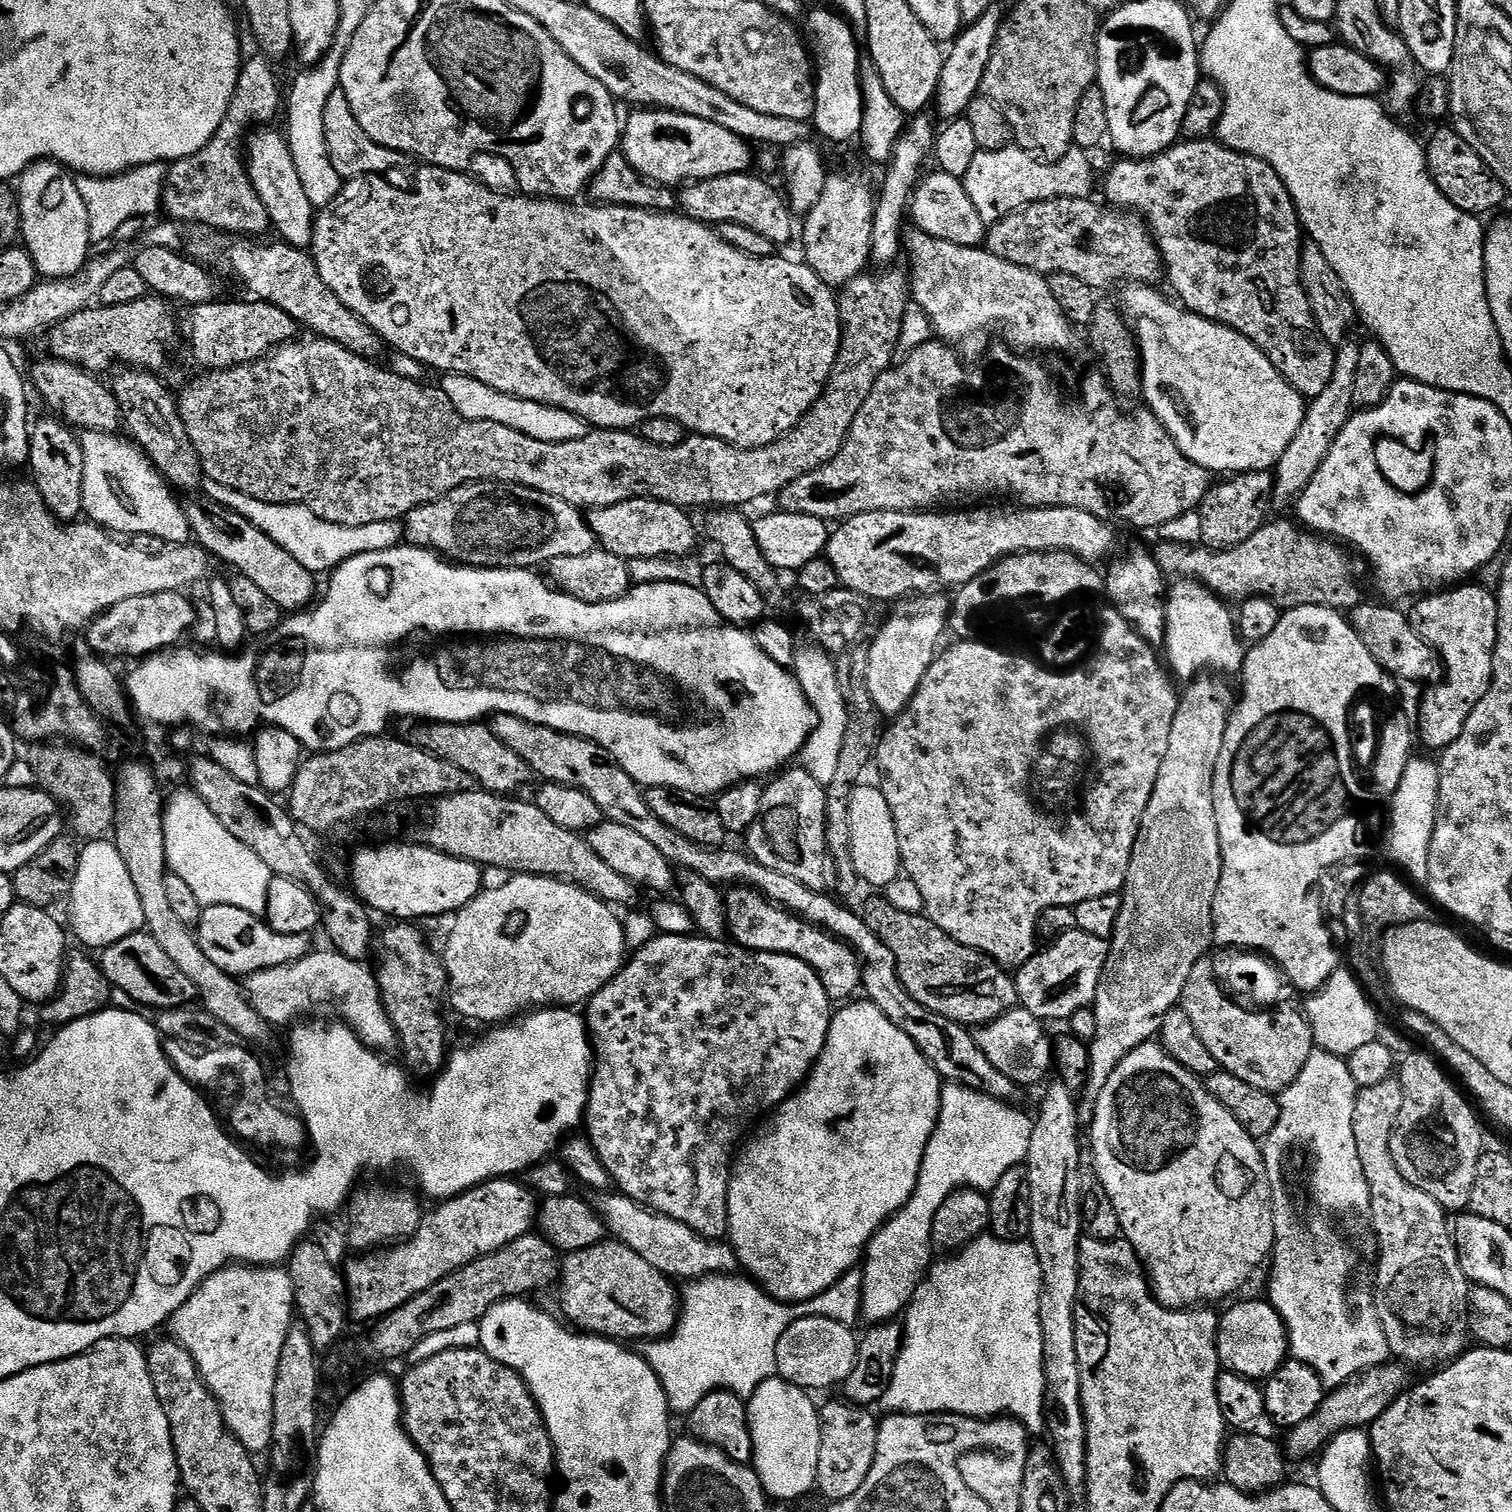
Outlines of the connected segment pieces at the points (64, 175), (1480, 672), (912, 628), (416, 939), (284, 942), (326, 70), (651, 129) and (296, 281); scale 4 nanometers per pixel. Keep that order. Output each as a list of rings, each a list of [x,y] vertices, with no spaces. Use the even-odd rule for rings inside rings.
[[[37,160],[18,177],[18,199],[20,201],[20,236],[23,247],[28,249],[37,273],[49,280],[67,279],[76,275],[90,259],[90,239],[86,204],[76,186],[77,177],[62,164],[54,160]]]
[[[1473,582],[1438,590],[1419,597],[1406,615],[1411,628],[1435,649],[1444,667],[1444,677],[1429,685],[1418,708],[1417,739],[1442,752],[1465,728],[1474,706],[1488,693],[1493,680],[1492,651],[1497,642],[1497,600],[1495,593]]]
[[[892,616],[880,628],[880,633],[868,648],[868,664],[863,665],[866,686],[877,713],[884,718],[895,718],[914,698],[926,670],[936,659],[936,643],[946,632],[946,620],[941,616]]]
[[[392,922],[384,933],[379,933],[378,948],[384,953],[380,956],[380,968],[375,969],[376,982],[380,987],[380,997],[384,1003],[386,1014],[396,1031],[399,1051],[404,1051],[403,1063],[407,1071],[413,1077],[428,1076],[432,1078],[439,1073],[446,1063],[449,1055],[449,1045],[444,1045],[444,1020],[440,1017],[440,999],[443,1001],[446,996],[446,985],[448,983],[448,970],[444,967],[443,959],[434,949],[428,945],[424,937],[423,927],[412,922]]]
[[[212,902],[201,911],[200,920],[194,926],[196,944],[202,946],[202,954],[214,962],[222,971],[229,976],[243,978],[254,974],[258,970],[266,970],[274,966],[282,966],[294,962],[298,958],[307,956],[310,951],[308,936],[302,934],[278,934],[261,917],[250,914],[246,910],[238,910],[238,906],[226,906],[222,902]]]
[[[329,54],[319,64],[304,70],[304,73],[286,92],[286,116],[288,112],[288,128],[286,139],[290,146],[290,154],[294,158],[294,166],[298,170],[298,178],[302,178],[302,190],[306,190],[306,198],[310,198],[313,209],[323,210],[335,200],[342,187],[342,177],[334,170],[334,162],[330,162],[330,154],[326,146],[324,133],[324,110],[326,102],[330,102],[330,94],[340,86],[340,70],[335,55]]]
[[[667,110],[633,112],[636,113],[622,124],[622,151],[626,162],[654,184],[684,186],[689,182],[742,174],[751,169],[753,145],[714,122],[706,122],[706,118]]]
[[[164,218],[161,224],[154,225],[145,234],[142,244],[146,248],[162,246],[166,250],[183,252],[191,260],[197,260],[205,266],[217,264],[220,268],[229,268],[248,287],[247,295],[249,297],[264,300],[270,306],[278,306],[278,310],[290,314],[290,318],[294,318],[301,329],[309,328],[312,331],[309,333],[315,334],[321,340],[333,340],[335,344],[340,344],[346,350],[365,358],[376,358],[380,351],[385,351],[386,345],[380,335],[366,322],[362,322],[362,318],[358,318],[358,314],[354,314],[354,310],[347,308],[342,302],[342,298],[338,298],[338,294],[334,294],[334,290],[330,290],[330,286],[326,286],[326,282],[322,282],[322,274],[318,274],[318,266],[305,249],[295,248],[293,244],[283,242],[267,244],[266,241],[267,239],[264,238],[225,234],[214,228],[208,228],[204,224],[185,224],[182,220]]]

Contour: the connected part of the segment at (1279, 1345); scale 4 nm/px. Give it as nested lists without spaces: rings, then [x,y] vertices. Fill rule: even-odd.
[[[1267,1299],[1244,1300],[1220,1316],[1216,1349],[1221,1365],[1227,1371],[1236,1372],[1248,1380],[1263,1382],[1289,1359],[1288,1328],[1278,1310],[1274,1310],[1274,1306]]]

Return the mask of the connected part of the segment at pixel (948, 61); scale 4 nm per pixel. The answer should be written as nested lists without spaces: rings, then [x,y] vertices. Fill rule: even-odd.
[[[994,2],[978,20],[969,23],[951,43],[951,50],[945,55],[942,73],[936,87],[935,108],[944,120],[959,119],[963,117],[972,100],[979,95],[983,76],[987,71],[988,62],[993,52],[997,32],[1005,18],[1005,11],[1001,10],[999,3]]]

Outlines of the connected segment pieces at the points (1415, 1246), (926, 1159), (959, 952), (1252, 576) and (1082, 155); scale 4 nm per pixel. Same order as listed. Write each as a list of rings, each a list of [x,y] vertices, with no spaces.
[[[1388,1087],[1365,1088],[1357,1095],[1354,1126],[1358,1158],[1362,1158],[1372,1195],[1372,1228],[1380,1243],[1374,1316],[1386,1334],[1389,1353],[1397,1361],[1432,1370],[1451,1364],[1469,1343],[1470,1281],[1462,1274],[1449,1213],[1430,1194],[1410,1186],[1392,1165],[1390,1134],[1400,1101],[1397,1089]]]
[[[948,1082],[941,1087],[940,1117],[924,1151],[914,1194],[899,1212],[893,1214],[872,1235],[872,1241],[862,1257],[860,1316],[864,1320],[868,1319],[869,1325],[895,1321],[912,1301],[916,1287],[925,1279],[930,1267],[928,1248],[932,1244],[932,1219],[938,1206],[946,1202],[948,1195],[956,1188],[975,1188],[978,1192],[991,1193],[992,1187],[996,1185],[998,1178],[1002,1178],[1002,1174],[1006,1174],[1006,1170],[1021,1167],[1027,1161],[1034,1120],[1031,1115],[1027,1116],[1016,1108],[1018,1107],[1011,1103],[995,1100],[986,1092],[966,1088],[961,1084]]]
[[[872,895],[876,896],[859,909],[860,917],[890,946],[898,978],[919,1004],[965,1026],[988,1024],[1017,1007],[1015,979],[991,958],[962,946],[962,942],[946,934],[927,915],[906,913],[892,906],[883,895]]]
[[[1289,520],[1266,522],[1236,548],[1213,550],[1160,542],[1154,549],[1155,562],[1165,577],[1196,580],[1225,602],[1267,596],[1284,610],[1307,604],[1337,610],[1355,608],[1361,603],[1362,596],[1359,586],[1352,581],[1349,553],[1335,539],[1307,531],[1299,523]]]
[[[1017,146],[979,151],[974,162],[970,162],[970,170],[966,170],[964,175],[964,189],[966,194],[970,194],[970,202],[974,202],[974,210],[978,210],[985,225],[991,226],[1028,204],[1064,198],[1064,192],[1080,192],[1085,198],[1089,197],[1092,194],[1094,172],[1088,156],[1085,149],[1075,146],[1062,158],[1050,162]]]

